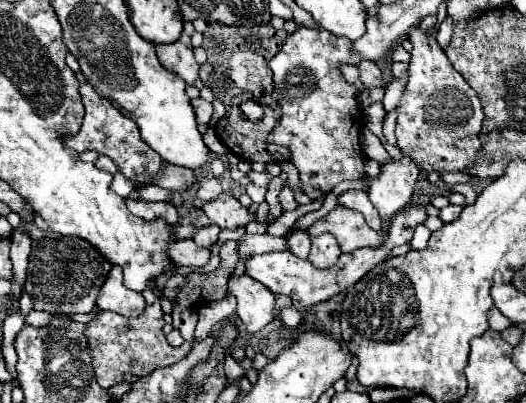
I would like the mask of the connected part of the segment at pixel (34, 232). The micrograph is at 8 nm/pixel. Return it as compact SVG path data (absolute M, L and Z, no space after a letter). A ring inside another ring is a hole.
M36 225L30 227L30 237L32 251L24 291L32 297L34 309L62 315L90 313L112 265L84 239L62 237L54 231L40 231Z

